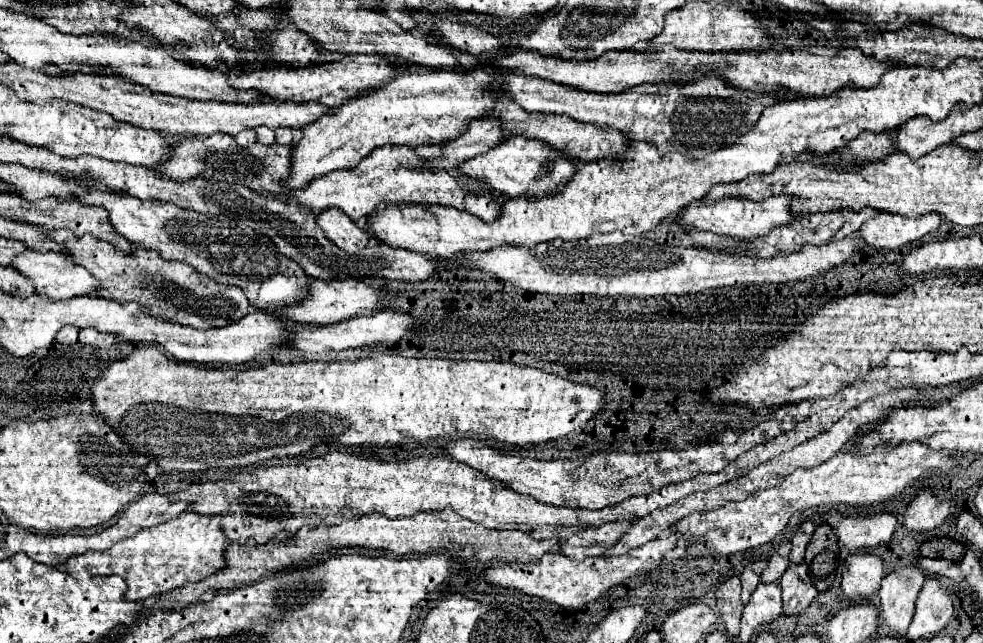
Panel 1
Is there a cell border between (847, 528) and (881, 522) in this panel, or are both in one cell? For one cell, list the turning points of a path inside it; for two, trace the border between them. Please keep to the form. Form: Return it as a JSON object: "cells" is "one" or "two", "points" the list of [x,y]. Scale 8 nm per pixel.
{"cells":"one","points":[[858,529]]}

